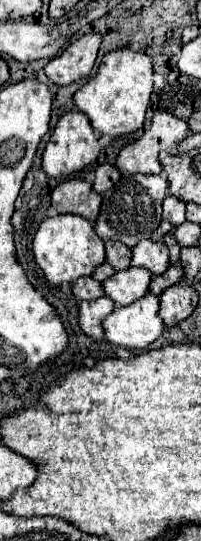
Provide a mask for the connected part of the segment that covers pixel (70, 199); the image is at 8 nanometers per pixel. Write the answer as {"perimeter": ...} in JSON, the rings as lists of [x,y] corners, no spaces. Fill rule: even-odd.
{"perimeter":[[[67,180],[53,190],[51,206],[59,214],[77,214],[93,224],[99,216],[101,196],[85,180]]]}

